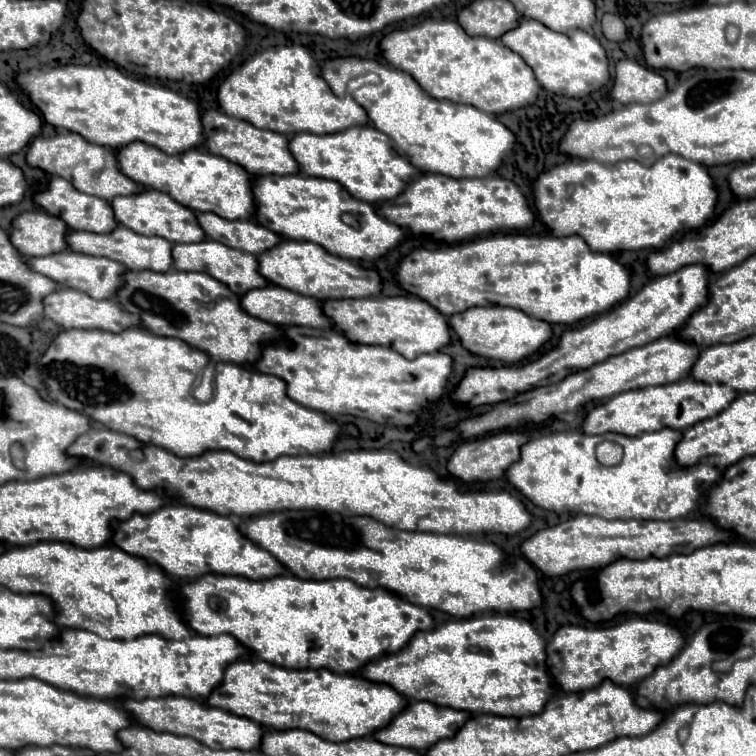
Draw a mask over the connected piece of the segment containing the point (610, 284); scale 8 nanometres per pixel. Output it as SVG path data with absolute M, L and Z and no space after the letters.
M498 233L434 251L416 248L398 263L398 285L436 307L442 315L454 315L470 307L504 305L524 309L548 323L570 325L590 315L604 313L630 291L630 271L610 255L592 253L584 239L549 235Z

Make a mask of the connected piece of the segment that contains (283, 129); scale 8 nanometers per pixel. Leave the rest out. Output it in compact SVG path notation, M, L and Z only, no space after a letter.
M302 45L270 47L252 55L224 79L216 97L226 115L282 135L302 131L324 135L368 123L366 111L354 99L336 97L326 81L318 77L318 63Z

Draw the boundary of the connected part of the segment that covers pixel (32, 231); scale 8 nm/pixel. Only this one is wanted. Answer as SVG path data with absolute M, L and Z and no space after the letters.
M24 211L18 217L14 217L12 221L12 229L10 229L10 237L12 237L12 245L16 245L16 249L20 249L20 253L24 253L24 257L40 257L40 255L50 255L50 253L58 253L66 249L66 237L68 227L62 219L46 215L42 211Z

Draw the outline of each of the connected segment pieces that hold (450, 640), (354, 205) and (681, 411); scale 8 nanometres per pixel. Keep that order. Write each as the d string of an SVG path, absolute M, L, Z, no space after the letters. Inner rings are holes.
M478 615L472 619L442 623L432 631L418 631L402 651L364 665L362 677L368 681L390 685L410 701L430 701L438 707L450 707L466 713L526 717L532 713L540 713L554 691L550 687L544 659L544 639L528 621L520 621L510 615Z
M304 173L296 175L262 175L254 179L252 183L252 193L254 193L254 203L256 203L256 221L258 225L274 231L280 237L294 239L294 241L312 241L328 249L328 253L344 259L378 259L386 255L392 247L396 247L404 239L404 229L398 225L386 221L380 217L372 205L354 199L346 189L342 189L340 183L330 181L330 179L320 179L320 177L308 177ZM350 213L358 217L358 227L350 227L342 221L342 215Z
M690 377L670 383L670 385L656 385L656 387L626 391L626 393L618 393L610 397L608 401L602 401L586 409L584 421L582 421L582 433L604 435L612 431L612 433L622 433L628 437L638 437L640 433L660 431L666 427L682 431L686 427L692 427L698 421L718 415L734 401L734 397L736 397L734 389L722 389L720 385L700 383Z

